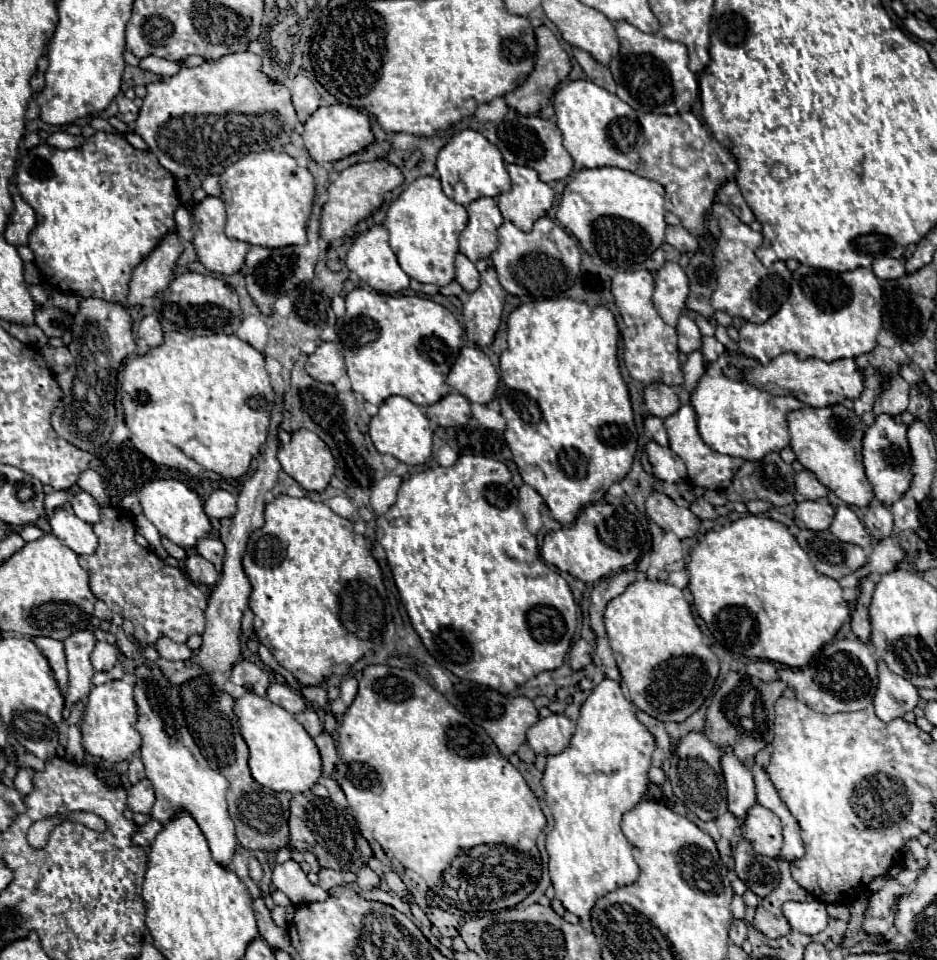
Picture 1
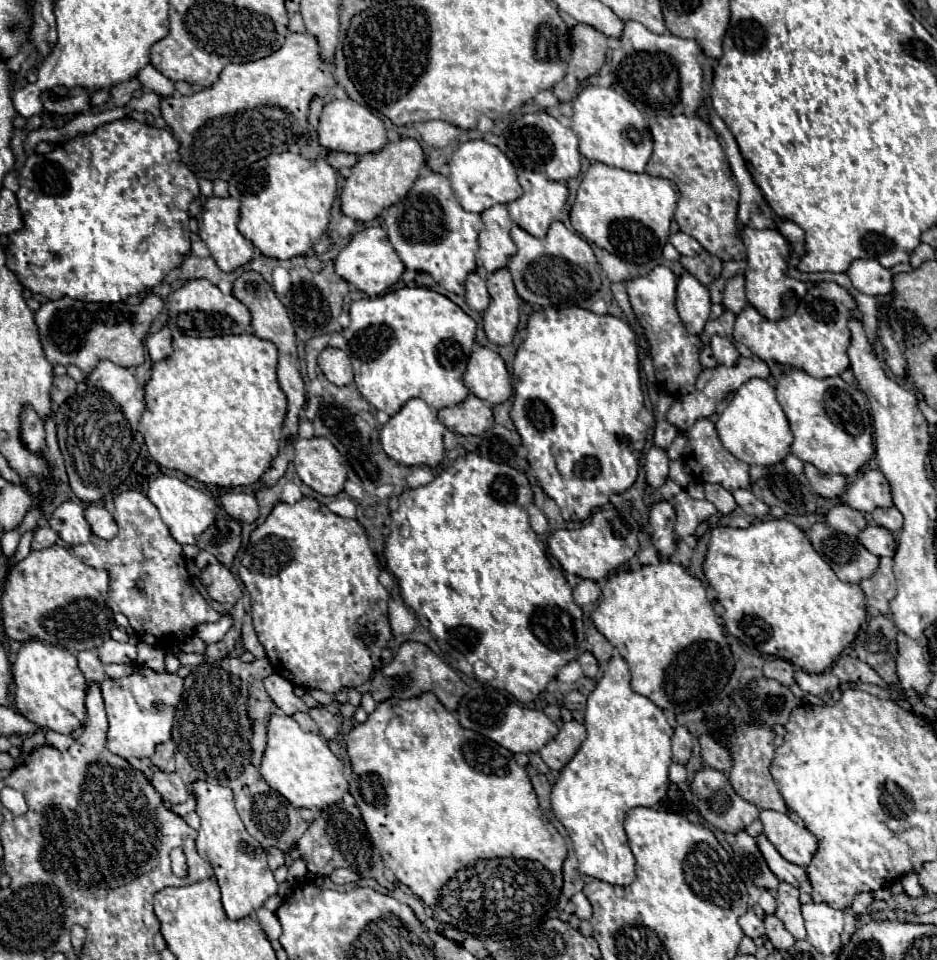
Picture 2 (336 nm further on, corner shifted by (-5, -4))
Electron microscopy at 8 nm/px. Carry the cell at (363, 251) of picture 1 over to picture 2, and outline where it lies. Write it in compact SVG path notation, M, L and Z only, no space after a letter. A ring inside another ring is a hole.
M365 227L363 231L355 233L347 247L335 259L335 273L369 297L387 293L401 279L403 271L405 265L401 263L399 255L387 239L387 233L381 227Z

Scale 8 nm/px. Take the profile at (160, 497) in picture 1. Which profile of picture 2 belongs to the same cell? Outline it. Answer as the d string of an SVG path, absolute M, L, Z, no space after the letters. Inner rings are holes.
M167 475L155 477L149 481L148 487L147 497L159 509L163 523L167 525L171 537L177 543L195 545L199 535L211 525L211 521L215 521L215 507L217 507L215 501L203 491L179 481L177 477L167 477Z

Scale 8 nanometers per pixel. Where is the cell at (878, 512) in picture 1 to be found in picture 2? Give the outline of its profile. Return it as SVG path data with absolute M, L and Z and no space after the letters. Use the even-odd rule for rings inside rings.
M877 507L877 509L871 513L871 519L873 519L877 525L889 529L891 533L897 533L897 531L903 527L903 515L899 513L897 507L887 507L887 509Z

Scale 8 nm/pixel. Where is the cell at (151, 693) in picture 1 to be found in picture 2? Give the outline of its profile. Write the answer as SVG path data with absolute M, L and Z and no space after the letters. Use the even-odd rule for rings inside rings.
M209 781L195 783L197 793L197 813L201 817L199 837L197 837L197 853L213 867L215 877L221 889L223 909L229 919L237 921L251 915L255 909L263 907L267 897L277 893L277 881L273 871L267 865L267 855L255 837L249 837L243 821L239 819L233 793L227 787L219 787Z

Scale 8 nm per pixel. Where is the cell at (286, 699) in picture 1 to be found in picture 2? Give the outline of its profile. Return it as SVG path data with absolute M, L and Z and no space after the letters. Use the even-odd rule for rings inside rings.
M271 673L269 677L263 679L265 683L265 689L269 693L269 697L273 699L273 703L285 713L285 715L293 715L297 711L307 711L309 707L293 693L293 685L283 679L281 675L277 673Z

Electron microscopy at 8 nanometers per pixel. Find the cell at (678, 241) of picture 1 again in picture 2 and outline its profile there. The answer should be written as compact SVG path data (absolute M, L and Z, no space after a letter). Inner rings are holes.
M675 233L675 235L671 235L671 239L669 239L671 243L673 243L673 247L681 253L681 255L699 255L703 249L701 249L701 245L691 237L691 235L687 235L687 233Z

